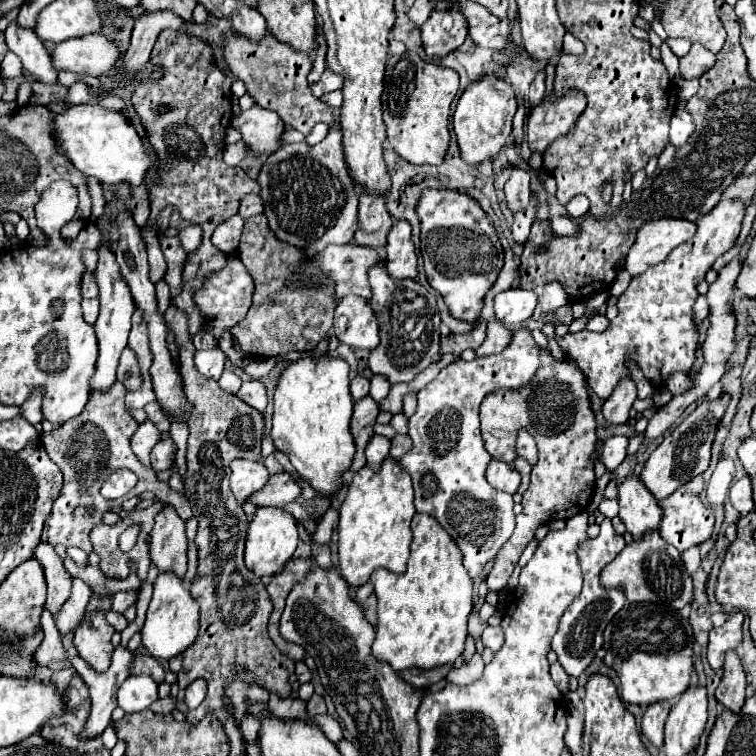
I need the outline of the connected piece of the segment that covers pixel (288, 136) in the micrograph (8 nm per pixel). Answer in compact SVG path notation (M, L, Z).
M285 127L285 131L283 131L283 135L281 135L281 139L279 139L279 145L287 145L287 143L297 143L297 141L303 141L305 137L297 131L297 129L293 129L293 127Z

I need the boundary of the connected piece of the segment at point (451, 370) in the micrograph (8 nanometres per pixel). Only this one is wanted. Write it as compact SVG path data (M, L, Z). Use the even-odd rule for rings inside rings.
M525 327L515 329L511 343L501 353L489 355L489 357L477 357L473 361L457 359L445 369L441 369L439 375L417 393L419 405L417 405L415 415L409 417L409 437L413 439L413 449L399 459L399 465L413 479L415 509L417 513L433 515L443 525L443 529L453 537L453 541L463 551L463 565L469 571L471 579L475 579L483 571L483 567L491 559L495 559L501 545L511 537L515 529L515 513L513 513L511 495L503 491L495 491L485 479L487 465L493 457L487 453L481 439L479 405L489 393L497 389L517 391L525 387L535 377L537 369L539 369L539 345L535 343L529 329Z

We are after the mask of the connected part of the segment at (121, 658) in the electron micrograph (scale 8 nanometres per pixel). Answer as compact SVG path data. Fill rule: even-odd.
M117 647L111 659L111 667L105 673L95 673L85 665L81 657L73 657L71 665L77 669L77 673L83 677L83 681L89 687L91 693L91 715L89 721L81 733L81 737L95 737L101 735L103 729L111 721L111 713L117 707L117 689L119 685L129 677L133 653L125 647Z

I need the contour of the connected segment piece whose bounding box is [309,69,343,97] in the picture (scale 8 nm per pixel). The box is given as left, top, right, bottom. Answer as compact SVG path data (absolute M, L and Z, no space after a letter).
M325 69L325 73L321 75L321 79L315 81L315 83L311 83L309 87L311 87L311 93L313 93L315 97L321 97L323 93L341 89L341 87L343 87L343 79L341 79L339 75L335 75L335 73L331 73L329 69Z

